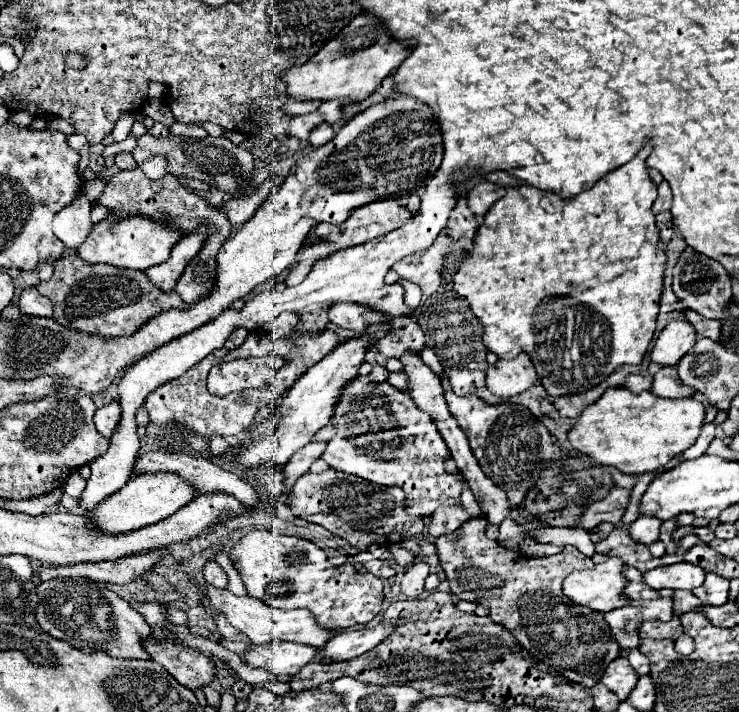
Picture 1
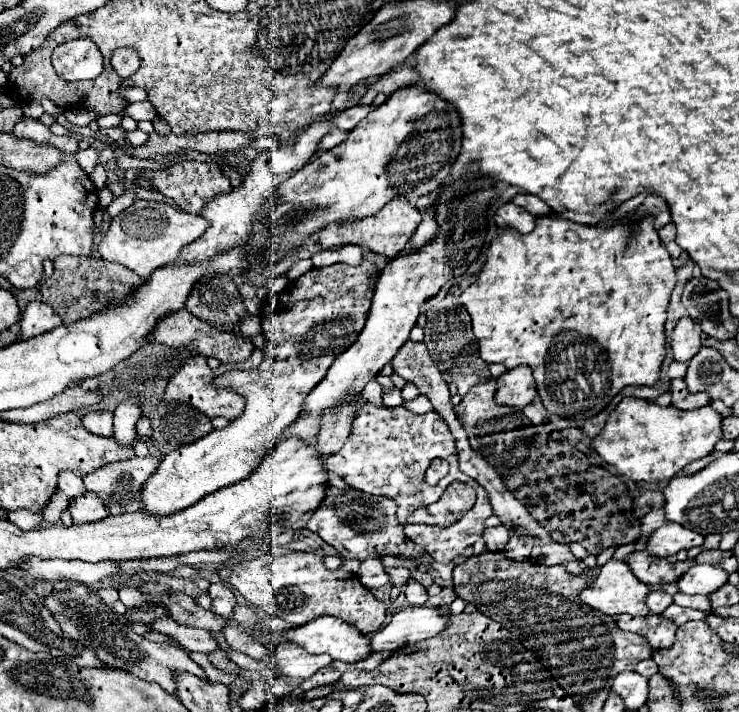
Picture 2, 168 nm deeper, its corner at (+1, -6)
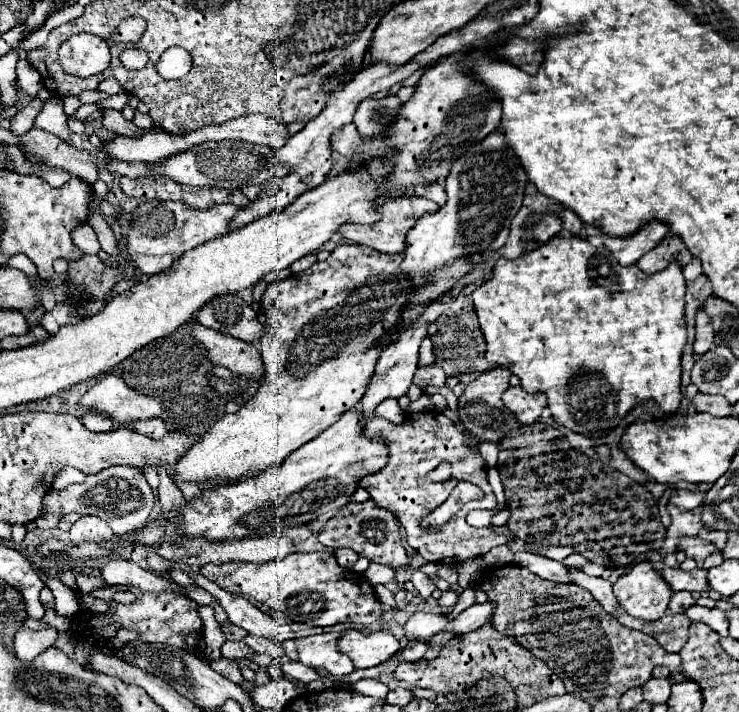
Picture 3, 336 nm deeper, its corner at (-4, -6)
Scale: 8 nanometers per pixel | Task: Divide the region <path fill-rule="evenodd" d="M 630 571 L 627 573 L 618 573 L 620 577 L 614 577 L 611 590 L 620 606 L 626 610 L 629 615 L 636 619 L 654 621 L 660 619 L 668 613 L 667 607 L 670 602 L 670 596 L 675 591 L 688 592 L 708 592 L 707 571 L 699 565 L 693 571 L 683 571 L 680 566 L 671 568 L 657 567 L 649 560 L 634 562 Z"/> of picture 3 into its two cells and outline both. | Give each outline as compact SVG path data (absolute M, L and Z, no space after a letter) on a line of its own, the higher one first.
M649 560L634 562L630 571L614 577L611 590L620 606L636 619L654 621L668 613L672 589Z
M699 565L693 571L683 571L680 566L671 568L658 567L658 573L667 586L675 591L708 592L707 571Z

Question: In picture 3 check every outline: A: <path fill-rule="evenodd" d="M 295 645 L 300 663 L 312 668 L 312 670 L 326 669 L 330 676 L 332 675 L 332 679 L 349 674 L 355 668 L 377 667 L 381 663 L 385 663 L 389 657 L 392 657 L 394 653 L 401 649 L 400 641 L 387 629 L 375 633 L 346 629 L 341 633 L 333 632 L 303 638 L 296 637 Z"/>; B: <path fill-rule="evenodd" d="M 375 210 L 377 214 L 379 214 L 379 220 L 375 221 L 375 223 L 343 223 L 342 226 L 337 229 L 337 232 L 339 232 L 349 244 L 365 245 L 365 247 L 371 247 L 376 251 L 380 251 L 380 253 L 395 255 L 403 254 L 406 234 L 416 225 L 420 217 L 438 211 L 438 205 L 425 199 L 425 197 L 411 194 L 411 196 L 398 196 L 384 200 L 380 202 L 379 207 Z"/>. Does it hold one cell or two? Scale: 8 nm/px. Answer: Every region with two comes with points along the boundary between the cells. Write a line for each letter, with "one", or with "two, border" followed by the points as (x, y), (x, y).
A: two, border (340, 633), (336, 639), (336, 648), (343, 652), (355, 667)
B: one

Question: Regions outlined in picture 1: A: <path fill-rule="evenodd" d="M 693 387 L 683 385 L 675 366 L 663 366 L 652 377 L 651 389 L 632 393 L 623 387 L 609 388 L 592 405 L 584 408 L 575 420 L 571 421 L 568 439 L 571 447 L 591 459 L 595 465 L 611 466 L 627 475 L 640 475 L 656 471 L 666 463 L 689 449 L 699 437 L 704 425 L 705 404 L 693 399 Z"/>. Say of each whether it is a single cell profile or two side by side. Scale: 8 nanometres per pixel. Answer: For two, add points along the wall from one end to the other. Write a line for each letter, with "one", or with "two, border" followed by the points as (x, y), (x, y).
A: two, border (649, 389), (653, 394), (660, 397), (692, 397)

